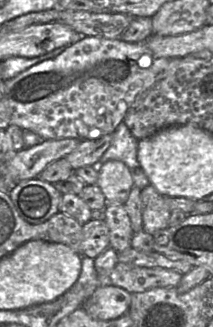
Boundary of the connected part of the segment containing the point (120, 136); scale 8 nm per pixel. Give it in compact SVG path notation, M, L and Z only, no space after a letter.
M124 121L120 122L112 133L110 147L95 164L92 165L99 171L101 166L109 160L120 160L129 168L134 185L141 190L150 184L150 181L138 162L138 142Z

